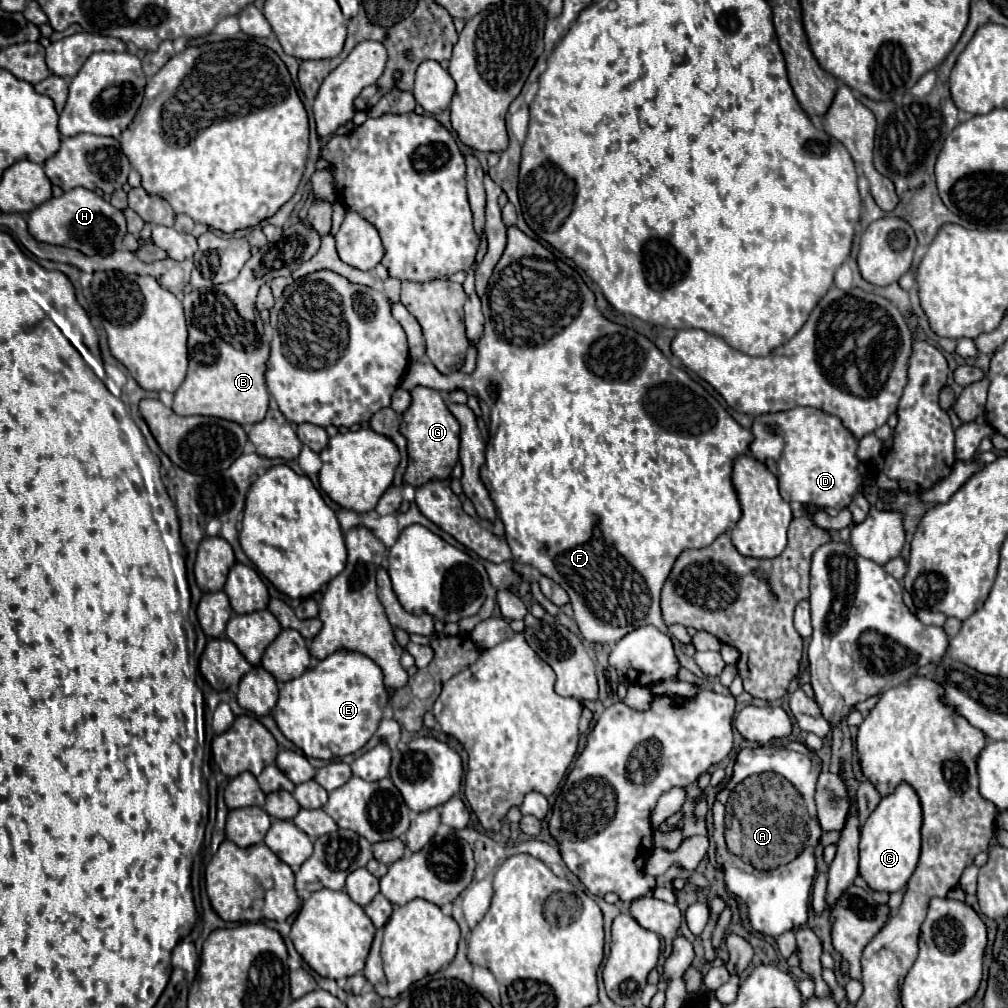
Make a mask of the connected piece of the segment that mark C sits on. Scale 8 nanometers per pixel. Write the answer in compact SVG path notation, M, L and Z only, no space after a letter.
M902 781L894 793L882 797L878 807L860 829L860 875L866 879L872 891L894 893L908 883L920 857L920 827L920 799L912 785Z

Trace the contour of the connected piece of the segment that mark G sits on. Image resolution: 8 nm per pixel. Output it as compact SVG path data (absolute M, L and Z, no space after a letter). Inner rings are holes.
M416 387L412 391L410 407L400 415L400 433L406 437L408 447L408 467L404 481L420 487L432 479L446 479L458 461L460 449L460 425L456 417L448 411L442 395L434 389Z

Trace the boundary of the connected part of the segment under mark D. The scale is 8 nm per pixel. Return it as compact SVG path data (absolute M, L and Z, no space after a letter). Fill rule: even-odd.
M794 407L782 413L766 413L754 419L754 441L750 453L768 465L780 479L780 495L792 503L812 505L816 509L844 509L862 493L862 481L868 465L856 455L858 439L842 425L836 415L814 407Z

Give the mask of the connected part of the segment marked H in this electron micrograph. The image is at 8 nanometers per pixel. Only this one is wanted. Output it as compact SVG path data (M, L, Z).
M84 187L70 189L62 197L52 197L46 203L38 205L34 211L30 211L28 231L42 243L62 245L68 249L82 251L84 255L108 255L122 247L122 239L128 233L124 213L112 207L104 197Z

